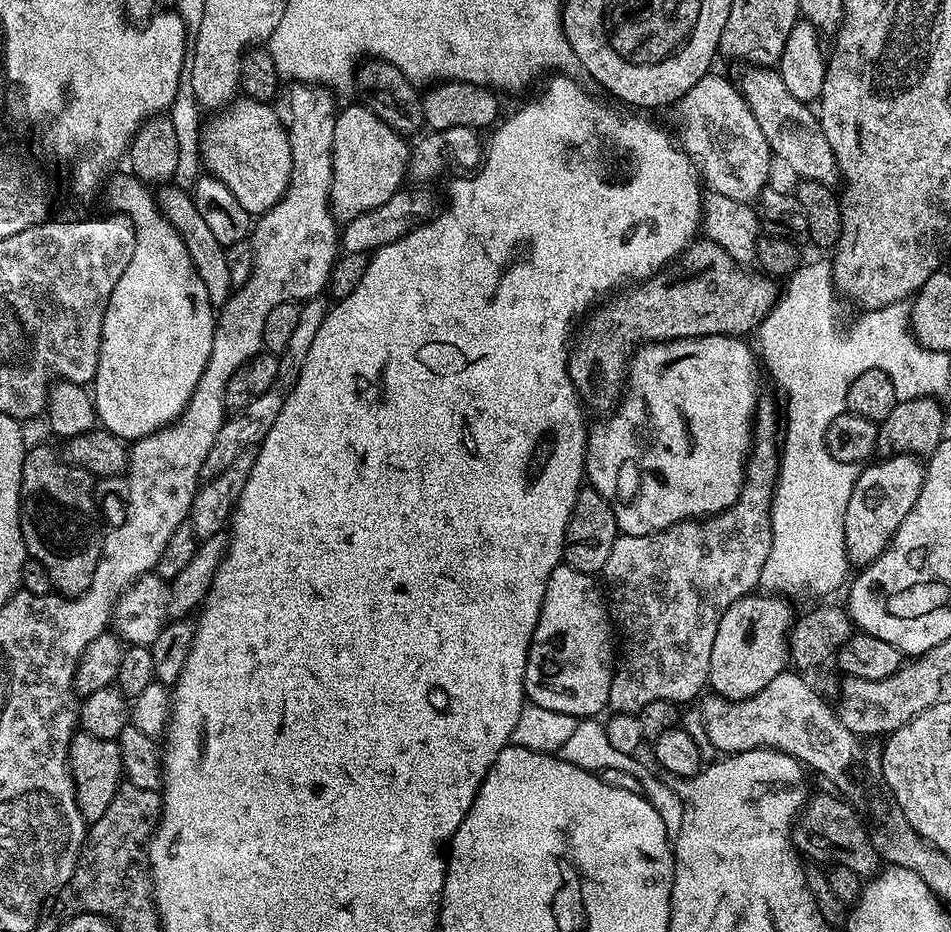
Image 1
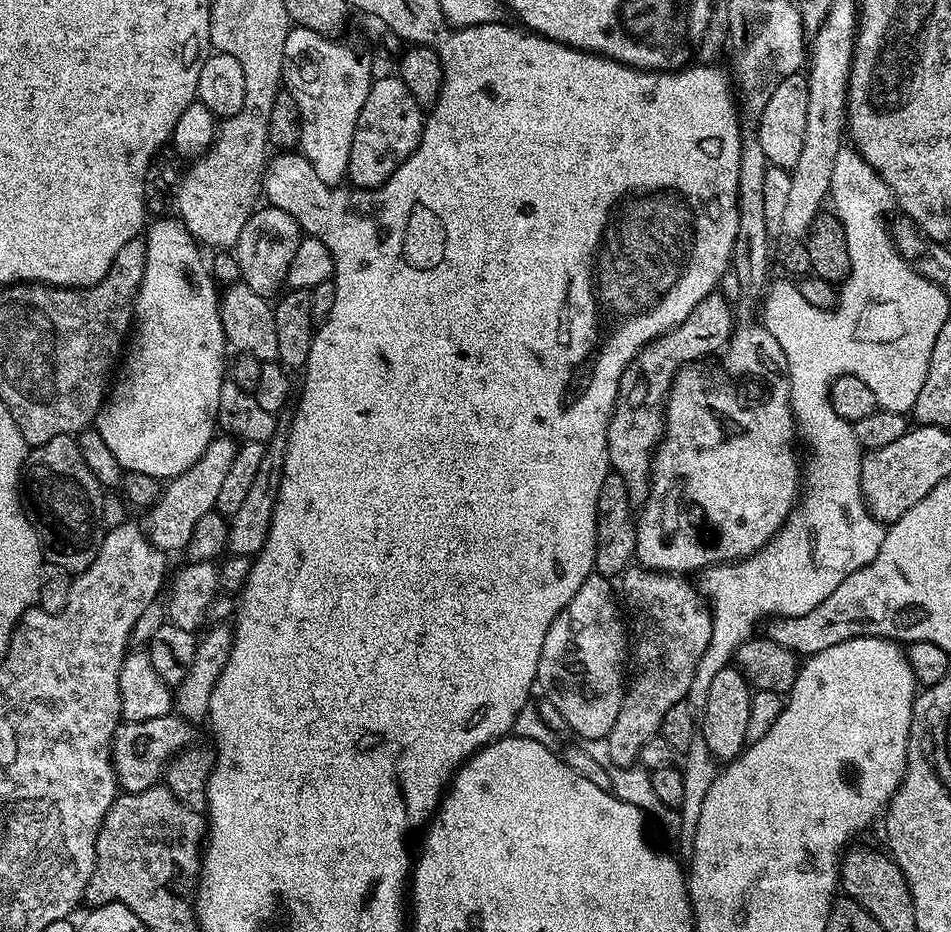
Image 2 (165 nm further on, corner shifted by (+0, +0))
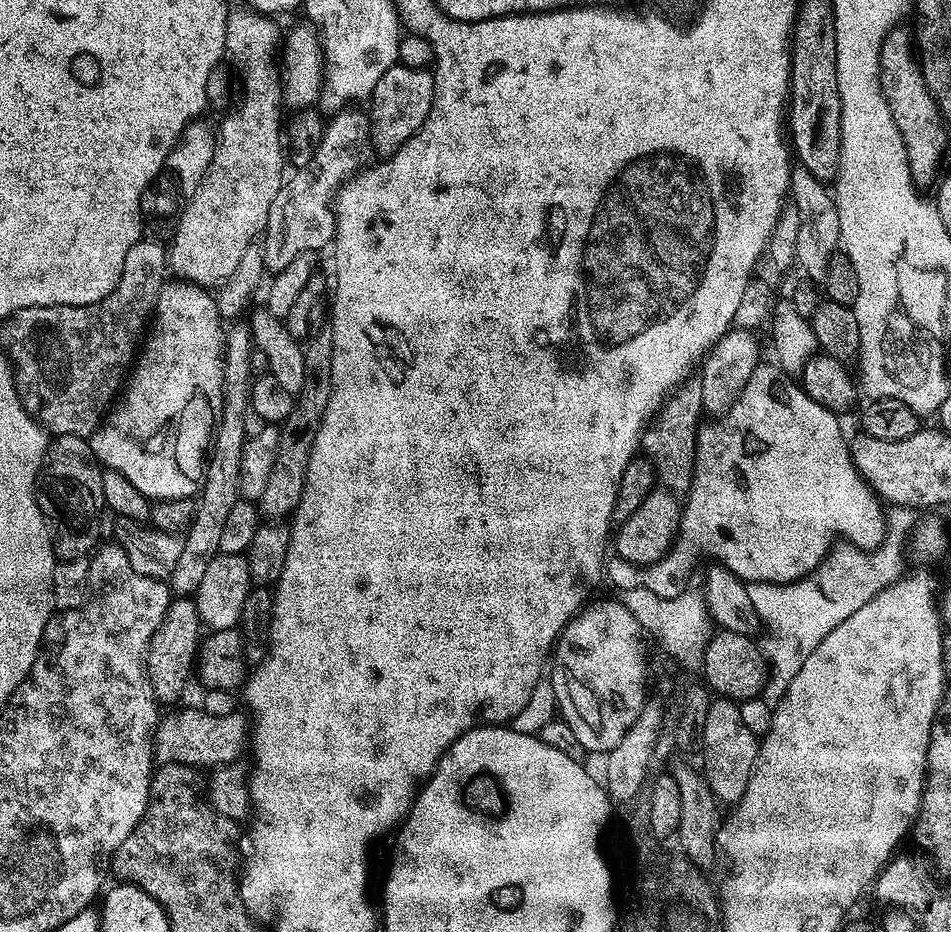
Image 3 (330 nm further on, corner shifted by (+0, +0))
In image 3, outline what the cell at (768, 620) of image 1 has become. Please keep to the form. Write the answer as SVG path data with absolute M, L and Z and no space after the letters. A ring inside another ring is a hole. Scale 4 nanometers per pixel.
M723 698L713 699L710 714L706 714L703 751L708 751L708 761L702 767L704 781L710 786L712 795L721 805L734 806L746 794L750 774L756 765L756 755L760 753L758 738L742 722L739 707L733 701Z

